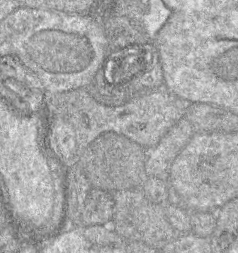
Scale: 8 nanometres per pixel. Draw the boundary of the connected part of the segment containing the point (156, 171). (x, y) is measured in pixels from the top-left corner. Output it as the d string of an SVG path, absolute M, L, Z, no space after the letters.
M182 117L154 146L144 149L148 177L166 177L174 159L195 133L192 124Z

